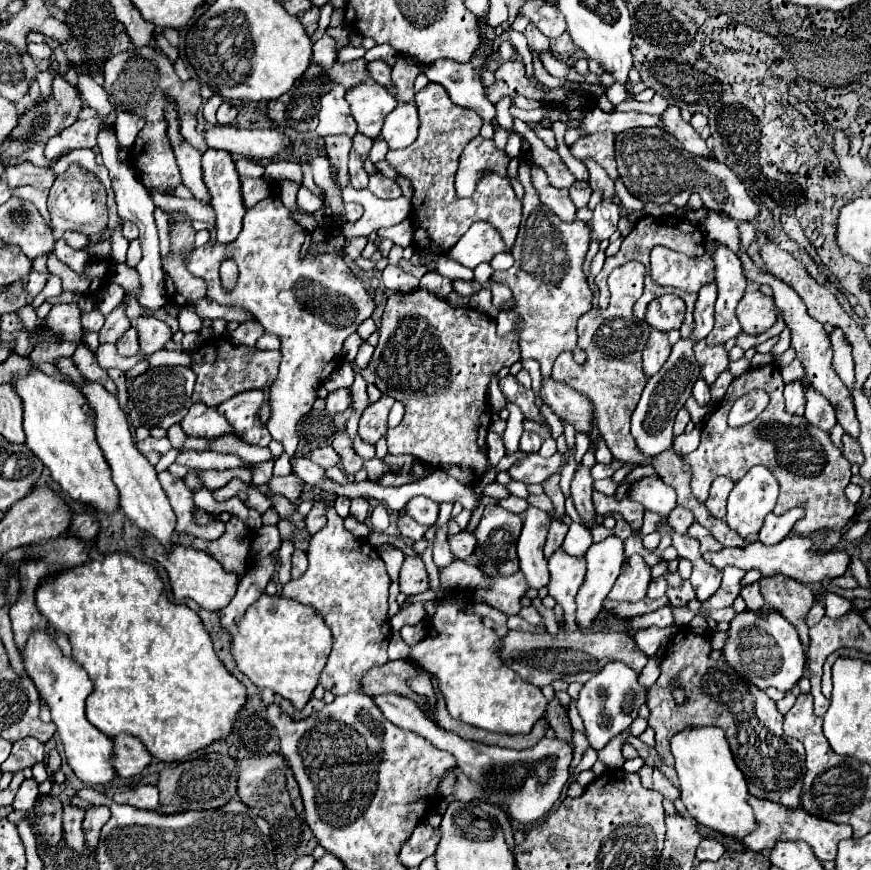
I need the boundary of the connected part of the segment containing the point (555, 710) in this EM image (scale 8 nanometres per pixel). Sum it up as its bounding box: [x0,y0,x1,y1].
[544,698,572,742]

